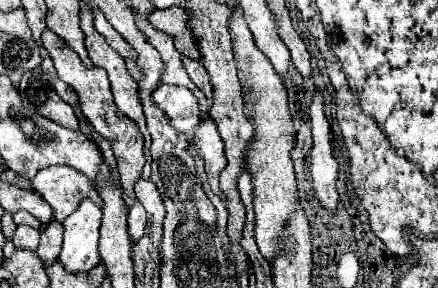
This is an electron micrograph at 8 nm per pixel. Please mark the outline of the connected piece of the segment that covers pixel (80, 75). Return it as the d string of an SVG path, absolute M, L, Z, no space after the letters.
M43 30L43 36L41 36L41 44L43 48L49 52L53 64L55 64L55 70L59 74L59 78L63 82L67 82L79 96L79 108L83 112L83 116L91 122L91 126L111 142L113 146L113 152L115 152L115 158L117 158L117 168L119 168L119 174L121 174L121 184L123 184L123 192L131 198L135 198L135 182L139 180L141 176L141 170L143 170L143 164L145 164L145 154L143 154L143 136L139 132L139 128L135 128L135 124L131 124L131 120L127 120L127 116L119 114L119 110L115 108L115 102L113 102L113 96L111 96L111 84L109 84L109 78L107 78L107 72L103 68L85 68L83 62L79 60L79 56L67 48L67 44L51 30Z

